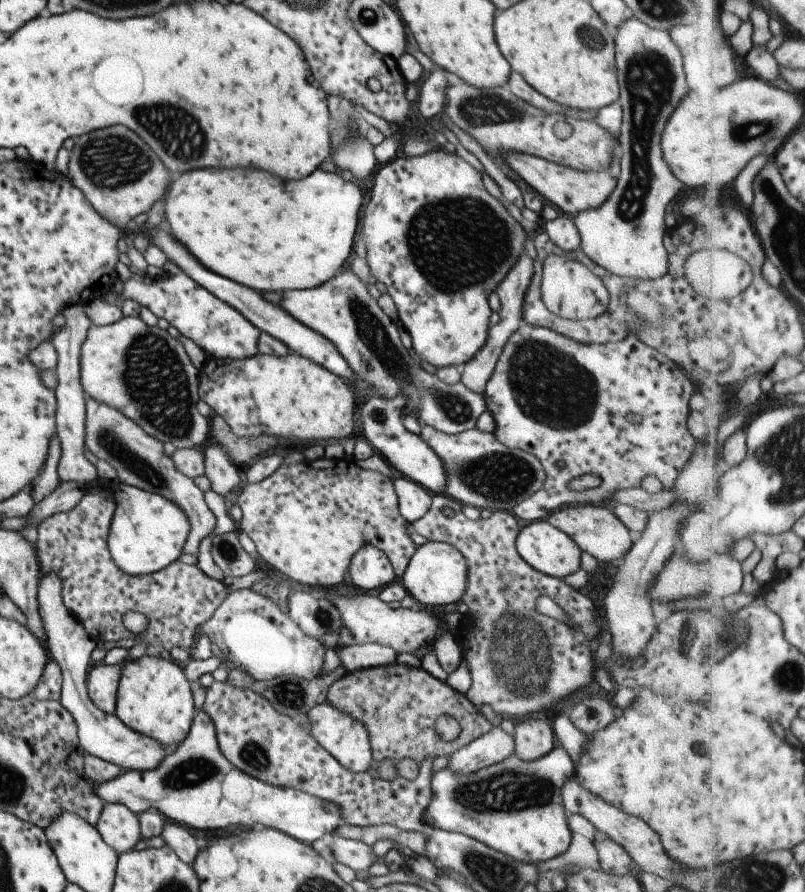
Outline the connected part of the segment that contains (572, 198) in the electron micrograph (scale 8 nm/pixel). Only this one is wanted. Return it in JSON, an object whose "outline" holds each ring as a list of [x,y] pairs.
{"outline":[[[510,152],[504,156],[503,162],[530,186],[538,194],[541,194],[552,202],[556,208],[566,214],[576,214],[582,211],[598,208],[606,202],[613,188],[617,185],[617,179],[612,176],[609,170],[598,170],[598,172],[584,172],[570,167],[565,167],[554,162],[550,162],[532,154],[522,154],[522,152]]]}

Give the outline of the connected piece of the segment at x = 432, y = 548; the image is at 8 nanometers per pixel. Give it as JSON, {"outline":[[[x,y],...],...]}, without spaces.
{"outline":[[[427,541],[417,547],[408,561],[400,583],[416,600],[424,606],[436,610],[440,606],[454,604],[462,598],[468,580],[468,562],[458,548],[446,541]]]}

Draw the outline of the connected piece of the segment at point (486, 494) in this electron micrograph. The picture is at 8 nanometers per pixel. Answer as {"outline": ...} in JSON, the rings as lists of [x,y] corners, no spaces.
{"outline":[[[424,426],[419,434],[428,446],[440,456],[446,468],[446,495],[460,503],[492,511],[512,512],[513,508],[534,496],[546,482],[546,472],[536,456],[522,448],[504,446],[494,433],[473,428],[456,435],[438,432]]]}

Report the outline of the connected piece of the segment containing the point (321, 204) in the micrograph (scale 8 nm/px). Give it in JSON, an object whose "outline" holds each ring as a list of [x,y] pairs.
{"outline":[[[206,168],[180,174],[170,184],[163,203],[172,238],[184,244],[204,268],[262,293],[312,288],[332,278],[338,268],[348,265],[354,255],[352,246],[362,194],[356,182],[344,180],[338,171],[316,170],[302,180],[284,182],[252,168]]]}

